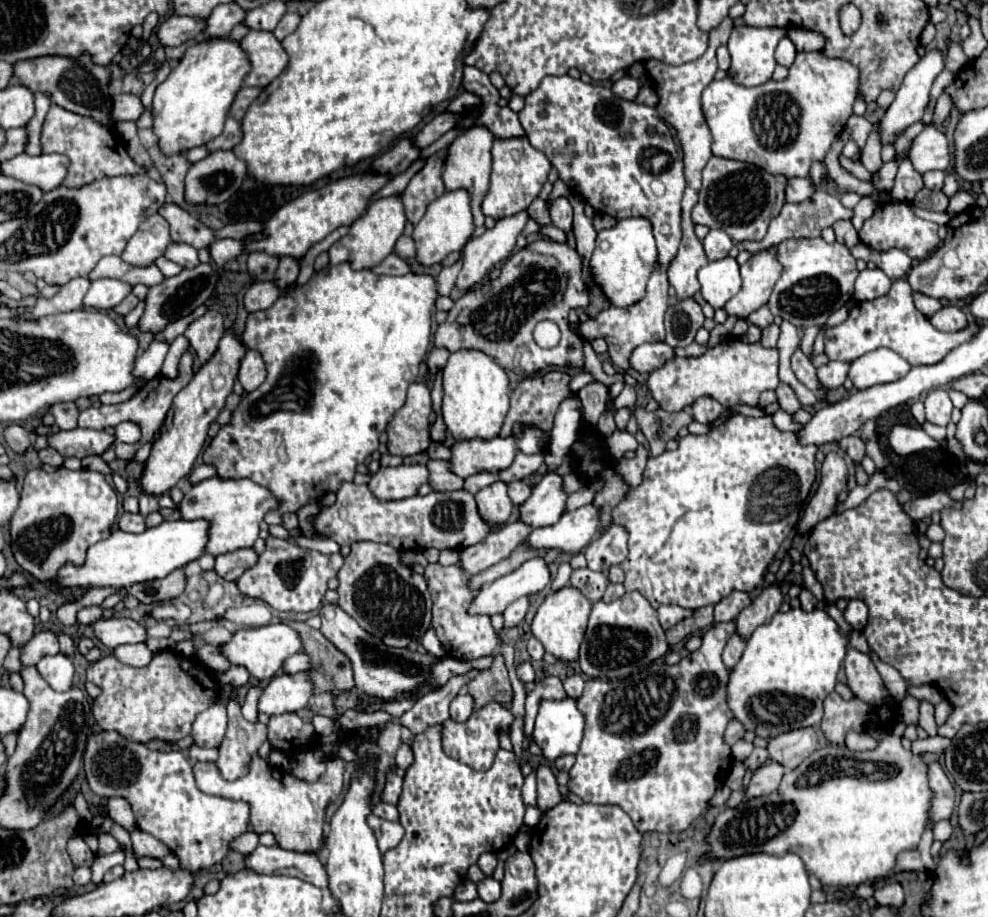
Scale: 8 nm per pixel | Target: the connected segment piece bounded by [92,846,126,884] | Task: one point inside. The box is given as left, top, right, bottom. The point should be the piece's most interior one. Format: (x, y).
(102, 864)

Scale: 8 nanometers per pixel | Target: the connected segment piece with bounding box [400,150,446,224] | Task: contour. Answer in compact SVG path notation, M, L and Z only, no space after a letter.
M446 150L436 152L430 156L420 172L414 174L414 178L408 182L406 190L400 194L400 200L406 210L406 218L412 224L418 224L424 216L430 202L440 198L446 188L442 184L442 166L446 160Z

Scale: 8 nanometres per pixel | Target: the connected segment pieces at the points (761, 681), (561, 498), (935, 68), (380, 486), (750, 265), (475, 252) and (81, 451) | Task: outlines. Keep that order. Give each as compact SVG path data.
M802 608L776 612L768 624L754 630L754 634L746 642L742 658L730 670L726 700L734 720L742 722L744 730L752 730L756 732L756 736L768 740L796 728L818 726L824 714L822 702L836 686L836 676L844 662L846 646L848 642L838 632L838 624L822 608L816 608L812 612L804 612Z
M548 474L534 486L532 496L518 508L518 520L524 520L530 528L552 526L560 520L566 504L566 494L562 490L562 478L558 474Z
M930 50L926 56L922 56L922 60L906 74L900 90L896 92L896 98L894 102L888 106L888 110L884 112L880 124L878 124L878 134L880 134L880 144L892 144L896 142L898 134L904 132L908 126L912 126L914 122L920 122L924 110L926 110L926 104L928 104L928 94L930 94L930 88L936 80L936 76L944 70L944 54L940 50Z
M382 466L372 474L368 488L376 500L404 500L416 494L416 490L428 480L426 466Z
M762 250L754 254L744 266L740 266L742 288L724 306L726 314L746 318L750 312L766 304L776 280L780 278L780 272L782 268L772 250Z
M526 212L500 218L492 230L486 230L480 238L470 240L464 246L464 266L456 278L456 288L462 292L474 288L496 264L500 264L500 260L506 260L512 254L516 238L526 222Z
M74 428L74 430L58 430L48 436L48 446L58 450L64 458L66 456L92 456L92 454L102 454L108 444L114 442L114 436L102 432L102 430L84 430L84 428Z

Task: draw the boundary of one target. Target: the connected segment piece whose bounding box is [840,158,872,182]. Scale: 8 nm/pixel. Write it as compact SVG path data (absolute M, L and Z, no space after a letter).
M840 158L840 162L842 162L842 166L844 166L848 172L852 172L856 178L866 180L866 182L872 182L872 174L870 174L862 164L854 164L854 162L846 160L846 158Z

